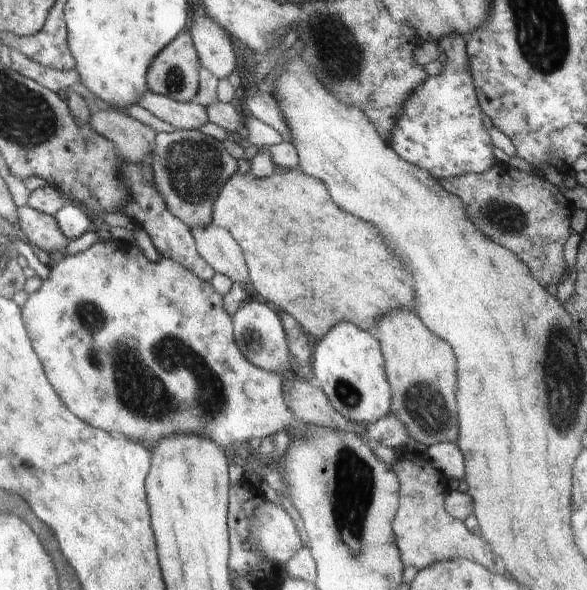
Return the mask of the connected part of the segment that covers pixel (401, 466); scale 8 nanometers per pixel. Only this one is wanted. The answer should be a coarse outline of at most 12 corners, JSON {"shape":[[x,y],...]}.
{"shape":[[426,454],[393,463],[404,566],[504,562],[446,512],[449,479]]}

